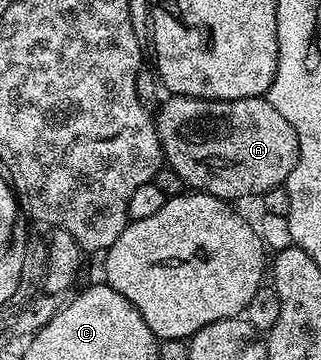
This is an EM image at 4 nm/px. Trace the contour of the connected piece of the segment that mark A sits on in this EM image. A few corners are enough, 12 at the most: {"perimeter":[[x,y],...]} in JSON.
{"perimeter":[[170,95],[155,123],[174,177],[261,198],[299,159],[268,98]]}

